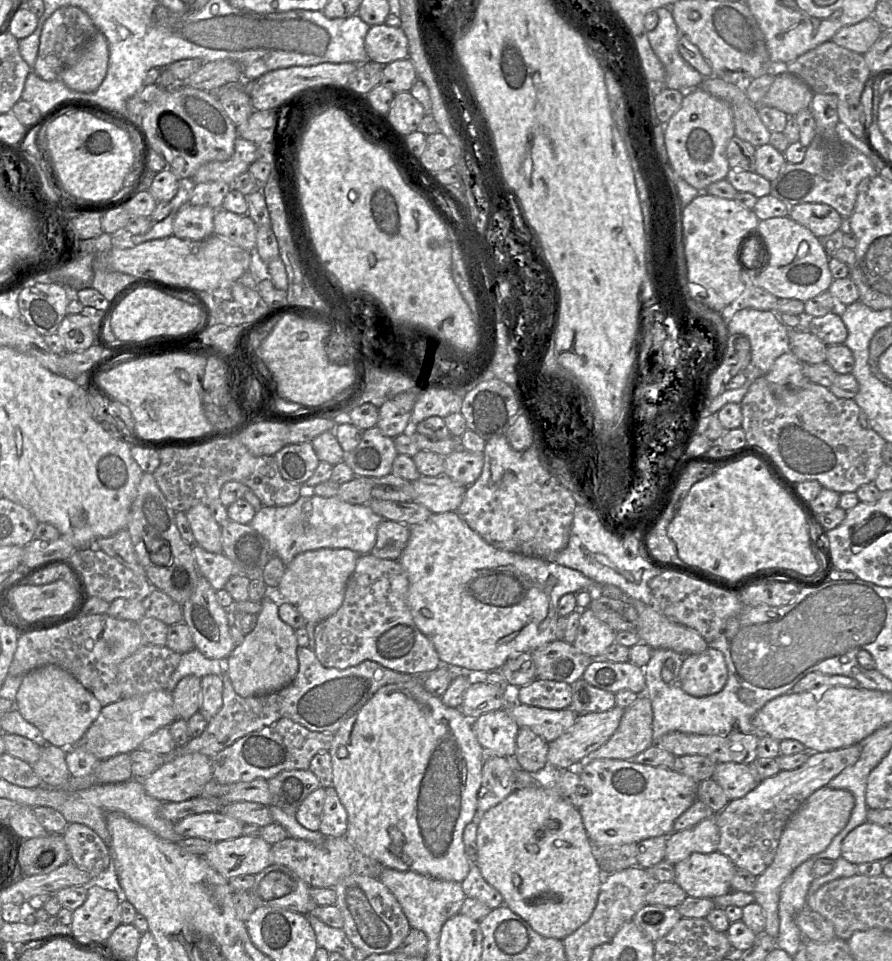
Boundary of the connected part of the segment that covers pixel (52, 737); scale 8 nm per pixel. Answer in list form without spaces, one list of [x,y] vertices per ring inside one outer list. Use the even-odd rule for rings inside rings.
[[[44,665],[25,674],[15,699],[15,708],[27,722],[41,731],[47,744],[63,749],[79,742],[102,707],[70,672],[55,665]]]

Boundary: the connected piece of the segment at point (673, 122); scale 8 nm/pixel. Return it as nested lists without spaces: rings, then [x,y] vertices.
[[[697,87],[684,92],[679,109],[663,126],[669,161],[674,172],[688,184],[706,191],[708,185],[725,179],[730,169],[726,146],[734,134],[734,121],[729,104]]]

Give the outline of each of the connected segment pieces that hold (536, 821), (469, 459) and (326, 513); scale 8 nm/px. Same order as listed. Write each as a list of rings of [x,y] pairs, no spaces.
[[[518,787],[507,798],[477,820],[476,865],[487,883],[500,892],[512,912],[543,937],[563,940],[586,923],[597,904],[604,874],[594,856],[581,814],[555,788]]]
[[[461,448],[444,459],[444,474],[464,487],[472,485],[483,468],[483,453],[471,453]]]
[[[313,494],[300,496],[288,506],[262,506],[248,525],[267,540],[271,557],[278,557],[287,566],[298,554],[318,549],[349,549],[360,555],[370,554],[376,543],[377,528],[383,520],[368,505]]]

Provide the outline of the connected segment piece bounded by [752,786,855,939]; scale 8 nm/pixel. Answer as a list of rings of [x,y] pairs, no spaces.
[[[824,786],[813,792],[791,816],[783,830],[772,863],[757,877],[752,892],[755,902],[764,911],[764,933],[777,938],[778,904],[783,884],[799,865],[828,847],[833,838],[846,826],[854,805],[855,798],[850,791]]]

